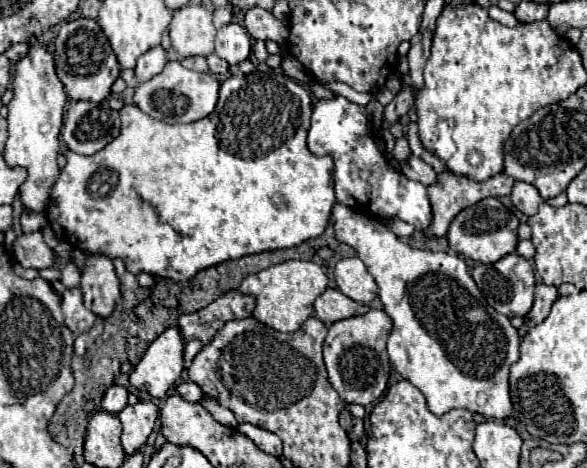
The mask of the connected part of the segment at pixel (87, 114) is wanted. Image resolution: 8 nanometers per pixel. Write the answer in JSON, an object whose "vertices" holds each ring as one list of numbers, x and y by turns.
{"vertices":[[76,101,68,107,62,125,62,139,70,151,94,155,120,133,120,117,106,101]]}

